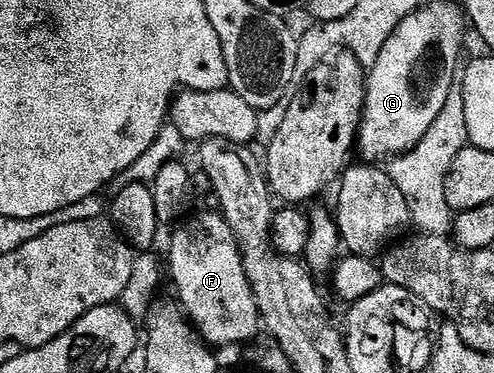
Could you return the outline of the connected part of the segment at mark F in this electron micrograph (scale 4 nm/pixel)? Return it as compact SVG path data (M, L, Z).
M222 214L199 215L188 221L184 227L176 226L171 235L171 244L165 256L165 271L171 274L171 283L175 286L174 298L193 324L194 330L207 345L216 343L219 347L227 347L230 343L243 343L254 340L254 335L261 331L261 320L254 293L247 282L246 275L240 267L240 255L235 244L234 235Z

